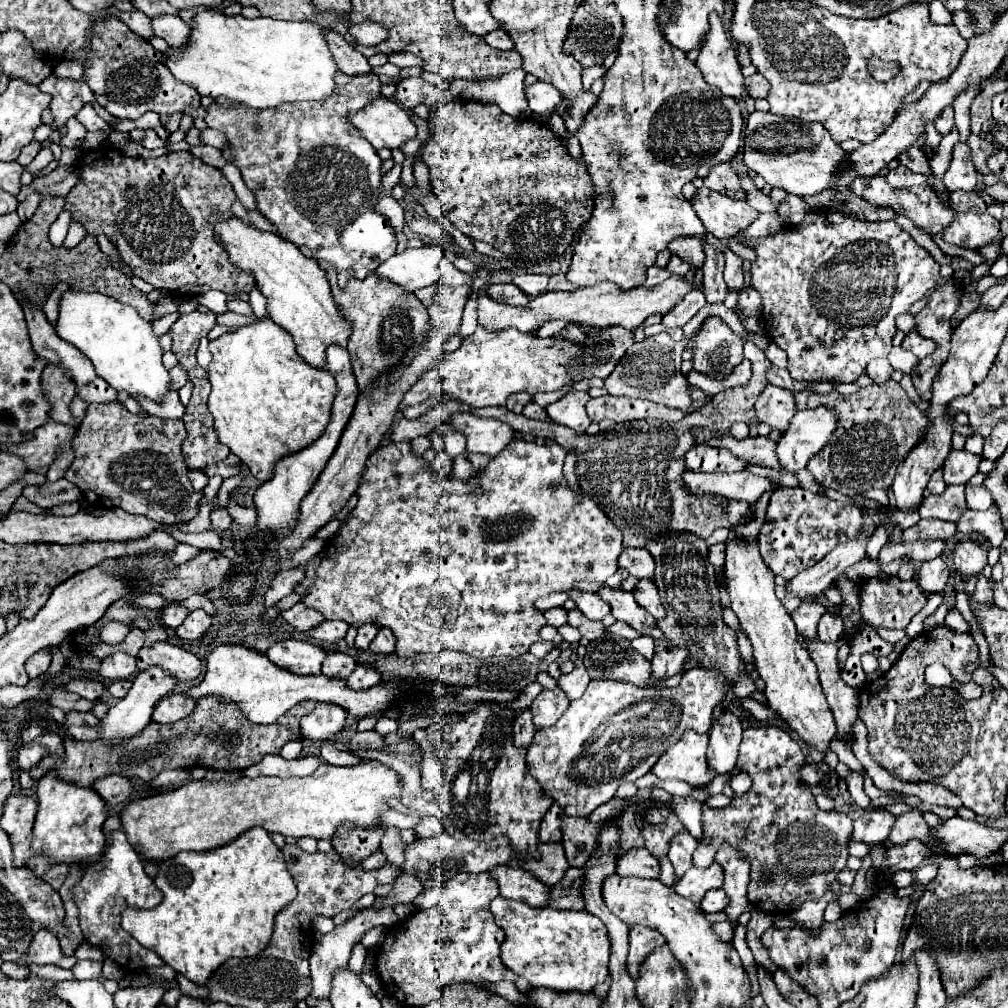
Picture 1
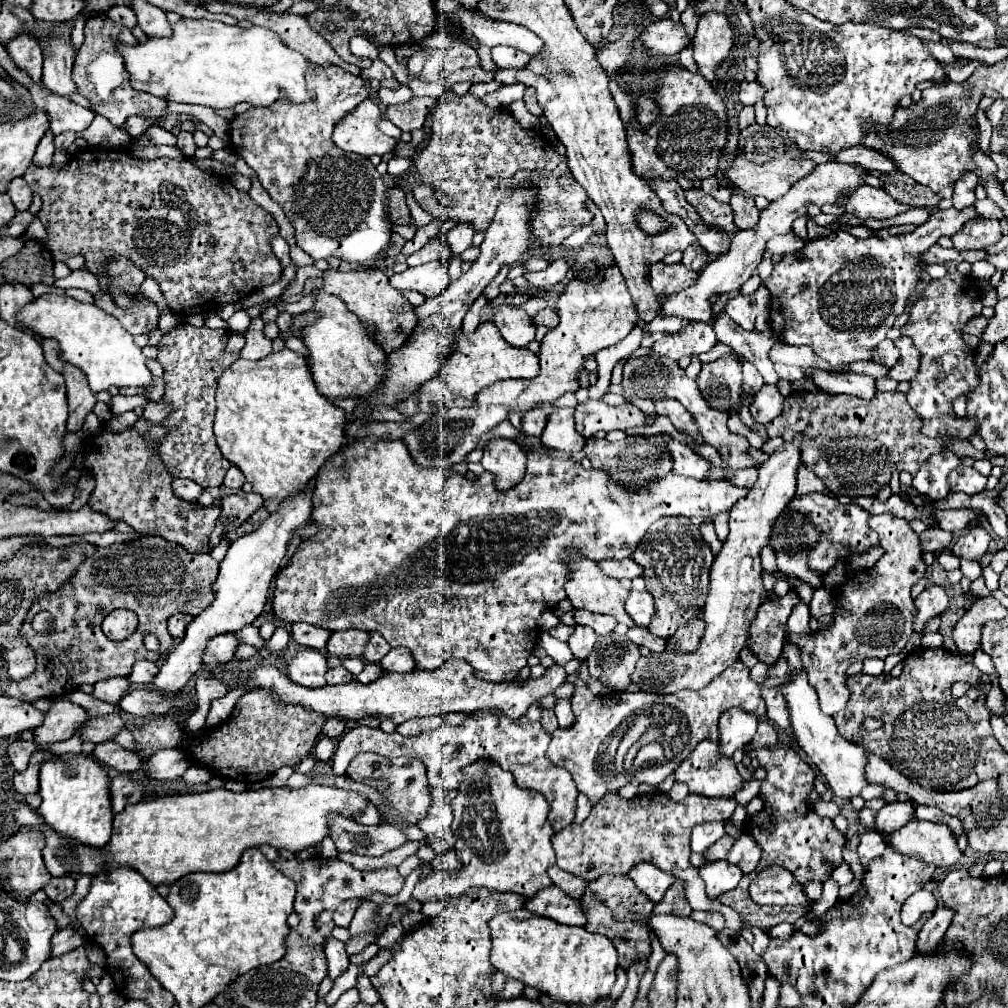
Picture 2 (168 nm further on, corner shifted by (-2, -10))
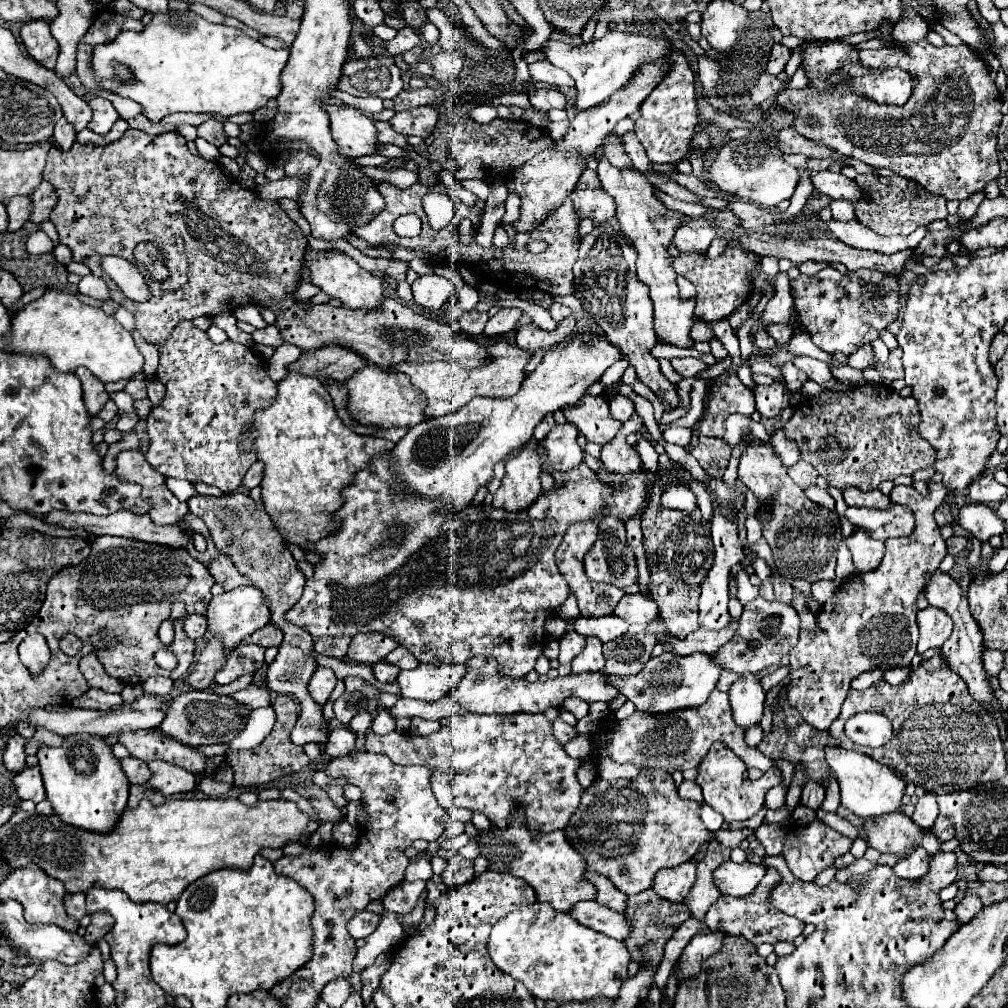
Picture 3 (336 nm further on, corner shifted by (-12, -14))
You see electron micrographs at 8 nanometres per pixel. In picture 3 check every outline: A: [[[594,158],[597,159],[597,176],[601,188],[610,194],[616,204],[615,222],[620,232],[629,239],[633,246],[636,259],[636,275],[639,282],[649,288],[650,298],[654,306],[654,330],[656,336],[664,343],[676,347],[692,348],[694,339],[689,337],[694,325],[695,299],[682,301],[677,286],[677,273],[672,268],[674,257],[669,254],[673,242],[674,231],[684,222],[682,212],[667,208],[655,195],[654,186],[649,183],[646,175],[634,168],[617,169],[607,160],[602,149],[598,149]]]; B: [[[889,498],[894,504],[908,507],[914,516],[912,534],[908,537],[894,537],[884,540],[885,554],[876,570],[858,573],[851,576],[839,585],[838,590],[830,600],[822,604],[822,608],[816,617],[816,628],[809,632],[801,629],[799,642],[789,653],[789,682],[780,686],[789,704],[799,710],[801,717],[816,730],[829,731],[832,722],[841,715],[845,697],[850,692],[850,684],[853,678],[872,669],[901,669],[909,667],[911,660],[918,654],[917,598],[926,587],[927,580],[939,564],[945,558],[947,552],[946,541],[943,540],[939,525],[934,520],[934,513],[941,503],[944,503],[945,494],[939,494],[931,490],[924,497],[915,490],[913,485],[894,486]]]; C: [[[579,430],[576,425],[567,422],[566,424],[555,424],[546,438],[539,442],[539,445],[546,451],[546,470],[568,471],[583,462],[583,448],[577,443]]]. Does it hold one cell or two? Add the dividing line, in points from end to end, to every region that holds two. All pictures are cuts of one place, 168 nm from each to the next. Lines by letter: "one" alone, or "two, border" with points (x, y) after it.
A: one
B: one
C: one

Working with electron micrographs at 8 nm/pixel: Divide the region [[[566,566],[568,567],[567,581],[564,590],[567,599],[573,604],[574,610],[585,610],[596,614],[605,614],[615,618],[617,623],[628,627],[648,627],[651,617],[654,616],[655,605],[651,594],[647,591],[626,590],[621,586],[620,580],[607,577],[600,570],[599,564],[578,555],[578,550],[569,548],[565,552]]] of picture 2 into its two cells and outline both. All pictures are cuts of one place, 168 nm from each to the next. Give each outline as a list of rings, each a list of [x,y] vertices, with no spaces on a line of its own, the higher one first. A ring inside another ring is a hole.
[[[569,548],[565,552],[566,566],[568,567],[567,581],[564,590],[567,599],[573,604],[574,610],[585,610],[596,614],[605,614],[615,618],[617,623],[623,623],[628,627],[634,626],[631,618],[624,610],[624,598],[627,598],[629,590],[621,586],[620,580],[607,577],[600,570],[599,564],[578,555],[578,550]]]
[[[630,590],[624,598],[624,610],[636,626],[648,627],[654,616],[655,605],[647,591]]]

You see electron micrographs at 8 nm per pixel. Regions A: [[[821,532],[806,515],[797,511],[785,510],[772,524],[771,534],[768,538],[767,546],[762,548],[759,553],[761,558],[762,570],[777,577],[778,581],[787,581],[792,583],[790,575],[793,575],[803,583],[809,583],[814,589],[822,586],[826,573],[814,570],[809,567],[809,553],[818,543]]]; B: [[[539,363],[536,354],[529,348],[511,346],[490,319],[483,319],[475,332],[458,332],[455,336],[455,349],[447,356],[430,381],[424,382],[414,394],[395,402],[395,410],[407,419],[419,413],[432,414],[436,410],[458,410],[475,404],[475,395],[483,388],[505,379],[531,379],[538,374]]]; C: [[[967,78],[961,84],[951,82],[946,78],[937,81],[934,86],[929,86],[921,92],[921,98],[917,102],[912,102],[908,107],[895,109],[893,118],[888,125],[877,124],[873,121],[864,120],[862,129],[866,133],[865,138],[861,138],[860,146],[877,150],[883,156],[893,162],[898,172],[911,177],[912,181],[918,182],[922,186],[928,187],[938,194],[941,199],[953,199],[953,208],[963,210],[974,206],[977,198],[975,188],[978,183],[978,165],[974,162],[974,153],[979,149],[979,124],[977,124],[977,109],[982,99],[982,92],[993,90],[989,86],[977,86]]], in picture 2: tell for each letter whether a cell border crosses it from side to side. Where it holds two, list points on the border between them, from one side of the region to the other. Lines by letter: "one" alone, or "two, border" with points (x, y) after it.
A: two, border (768, 543), (774, 552), (776, 565), (788, 576)
B: one
C: two, border (976, 173), (966, 172), (954, 184), (952, 197)

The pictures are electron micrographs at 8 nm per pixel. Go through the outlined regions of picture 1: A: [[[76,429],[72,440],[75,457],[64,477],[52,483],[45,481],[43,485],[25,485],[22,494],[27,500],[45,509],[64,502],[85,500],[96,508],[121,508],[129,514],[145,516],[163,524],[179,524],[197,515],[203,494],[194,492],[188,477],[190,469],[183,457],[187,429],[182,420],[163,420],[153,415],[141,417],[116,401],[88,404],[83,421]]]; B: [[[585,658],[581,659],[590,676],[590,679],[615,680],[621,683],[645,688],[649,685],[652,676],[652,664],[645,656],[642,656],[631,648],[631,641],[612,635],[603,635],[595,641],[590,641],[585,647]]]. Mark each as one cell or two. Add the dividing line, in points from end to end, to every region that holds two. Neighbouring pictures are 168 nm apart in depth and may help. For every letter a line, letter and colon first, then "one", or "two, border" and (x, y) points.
A: two, border (63, 477), (78, 487), (83, 499)
B: one

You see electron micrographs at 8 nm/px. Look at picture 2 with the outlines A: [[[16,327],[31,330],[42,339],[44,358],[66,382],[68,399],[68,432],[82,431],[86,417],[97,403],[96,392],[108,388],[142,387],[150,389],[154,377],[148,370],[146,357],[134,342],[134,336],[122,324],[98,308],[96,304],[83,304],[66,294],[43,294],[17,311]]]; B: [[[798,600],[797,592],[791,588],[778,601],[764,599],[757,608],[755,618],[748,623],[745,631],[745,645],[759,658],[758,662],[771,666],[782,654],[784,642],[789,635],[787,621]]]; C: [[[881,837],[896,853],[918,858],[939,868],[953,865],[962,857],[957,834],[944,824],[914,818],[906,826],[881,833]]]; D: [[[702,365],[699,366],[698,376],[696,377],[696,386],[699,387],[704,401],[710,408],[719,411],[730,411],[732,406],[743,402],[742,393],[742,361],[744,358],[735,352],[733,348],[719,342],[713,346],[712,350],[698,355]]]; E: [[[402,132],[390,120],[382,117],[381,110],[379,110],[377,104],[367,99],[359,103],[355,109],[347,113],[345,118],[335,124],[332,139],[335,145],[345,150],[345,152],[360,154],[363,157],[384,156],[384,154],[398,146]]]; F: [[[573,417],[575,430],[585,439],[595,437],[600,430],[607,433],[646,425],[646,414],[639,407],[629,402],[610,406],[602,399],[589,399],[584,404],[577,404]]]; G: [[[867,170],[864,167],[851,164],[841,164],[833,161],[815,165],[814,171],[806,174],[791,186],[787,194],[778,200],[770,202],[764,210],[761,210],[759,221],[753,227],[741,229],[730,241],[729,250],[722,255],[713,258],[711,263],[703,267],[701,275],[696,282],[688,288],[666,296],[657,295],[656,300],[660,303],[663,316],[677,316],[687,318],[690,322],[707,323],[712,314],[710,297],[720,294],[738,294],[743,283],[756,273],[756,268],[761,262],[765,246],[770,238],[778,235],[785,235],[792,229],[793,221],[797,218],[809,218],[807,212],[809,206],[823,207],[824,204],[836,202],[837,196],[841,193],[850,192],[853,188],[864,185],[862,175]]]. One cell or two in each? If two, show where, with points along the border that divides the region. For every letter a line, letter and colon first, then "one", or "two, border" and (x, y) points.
A: two, border (42, 340), (51, 338), (56, 342), (57, 353), (84, 373), (88, 386), (94, 393)
B: one
C: one
D: two, border (741, 361), (734, 355), (725, 354), (702, 364)
E: two, border (382, 117), (377, 122), (377, 126), (386, 135), (394, 137), (398, 141)
F: one
G: one

